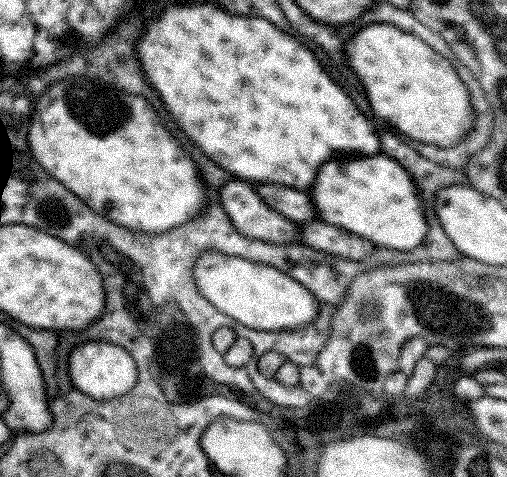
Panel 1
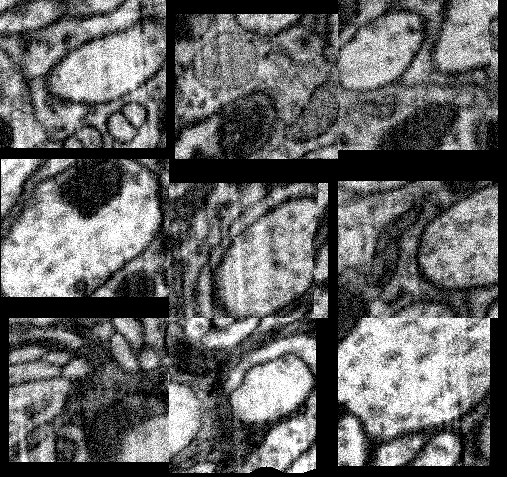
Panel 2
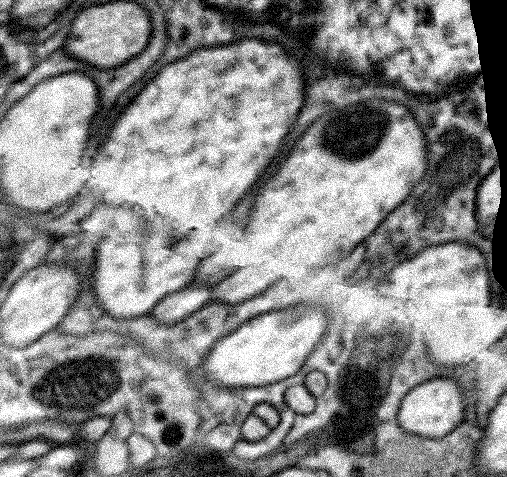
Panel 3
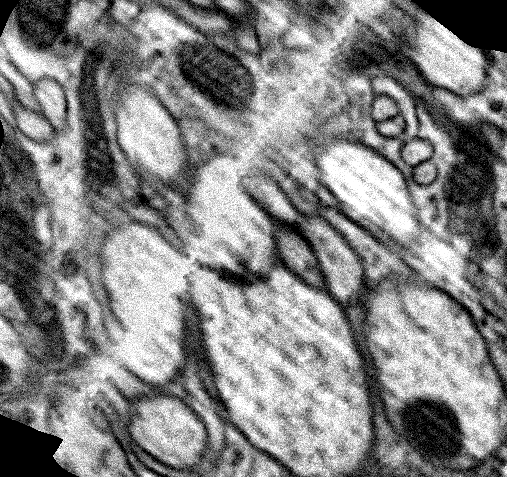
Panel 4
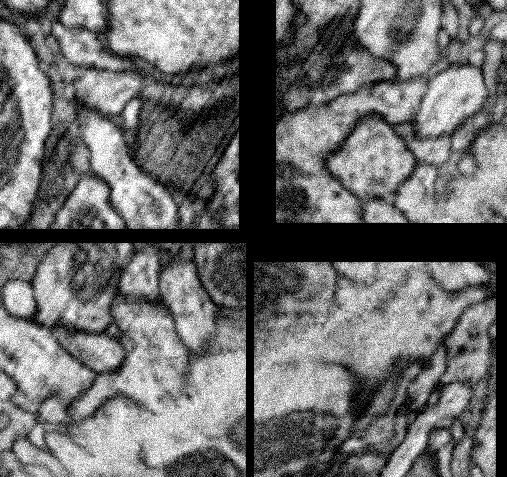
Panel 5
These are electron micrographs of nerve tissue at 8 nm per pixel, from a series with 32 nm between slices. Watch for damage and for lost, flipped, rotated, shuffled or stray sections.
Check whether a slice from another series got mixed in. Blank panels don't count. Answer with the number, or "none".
5

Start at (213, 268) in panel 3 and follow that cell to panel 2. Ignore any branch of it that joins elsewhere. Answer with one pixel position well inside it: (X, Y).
(397, 454)

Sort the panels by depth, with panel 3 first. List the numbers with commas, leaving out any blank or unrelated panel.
3, 4, 1, 2

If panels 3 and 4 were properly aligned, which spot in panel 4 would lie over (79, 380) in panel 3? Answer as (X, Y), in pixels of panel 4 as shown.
(214, 75)

